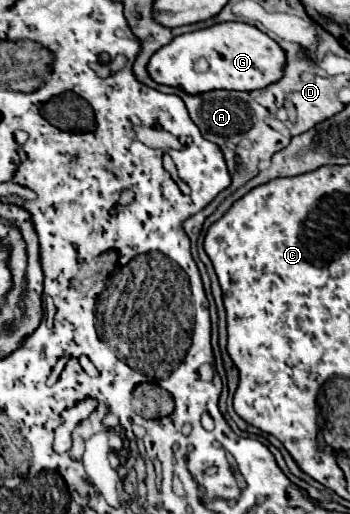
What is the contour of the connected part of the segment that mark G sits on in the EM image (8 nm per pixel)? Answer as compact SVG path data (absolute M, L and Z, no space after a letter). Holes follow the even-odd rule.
M222 22L204 30L176 36L170 44L162 46L148 62L148 72L158 84L182 88L188 94L210 90L258 90L278 82L284 76L286 52L268 34L252 24ZM206 60L208 70L196 70L196 62Z

